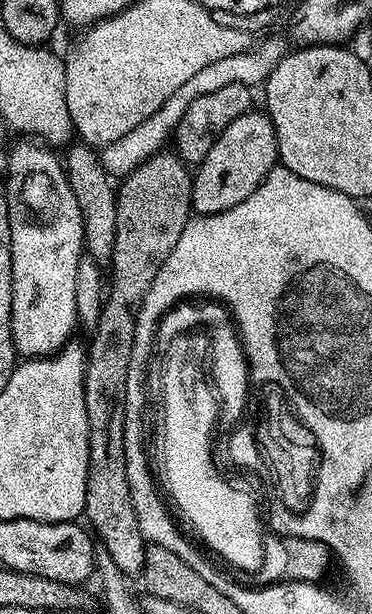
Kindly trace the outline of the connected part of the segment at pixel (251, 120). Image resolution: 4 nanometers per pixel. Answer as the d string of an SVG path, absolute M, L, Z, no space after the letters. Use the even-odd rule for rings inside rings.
M250 109L243 113L243 117L231 121L223 133L219 133L215 145L211 145L211 153L207 153L207 157L196 164L192 210L197 215L213 215L217 211L226 211L239 205L239 201L247 201L247 197L259 189L261 182L278 163L273 122L264 110Z

